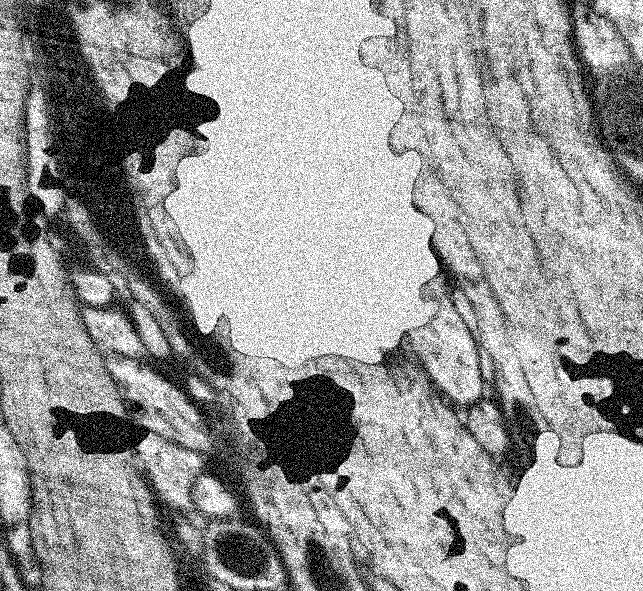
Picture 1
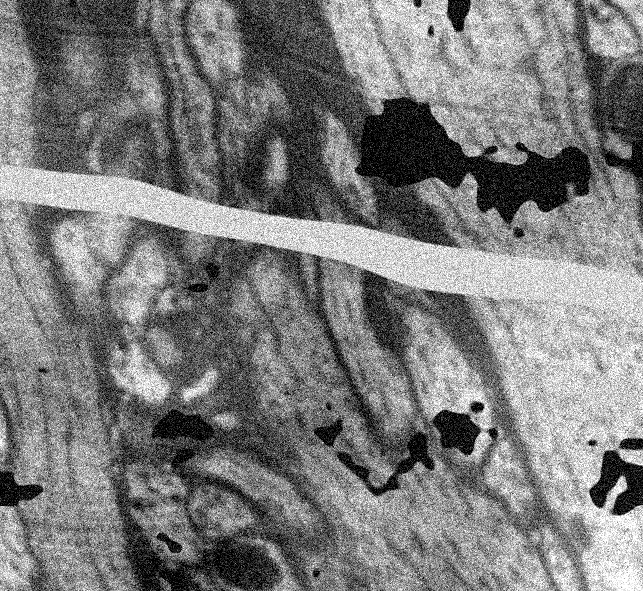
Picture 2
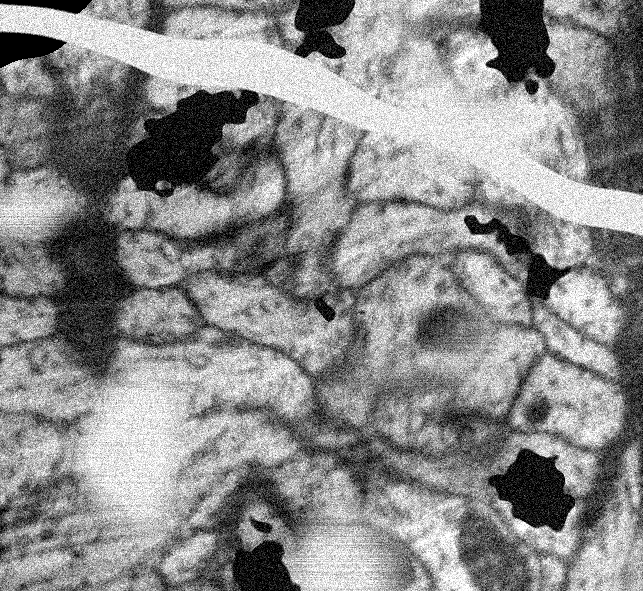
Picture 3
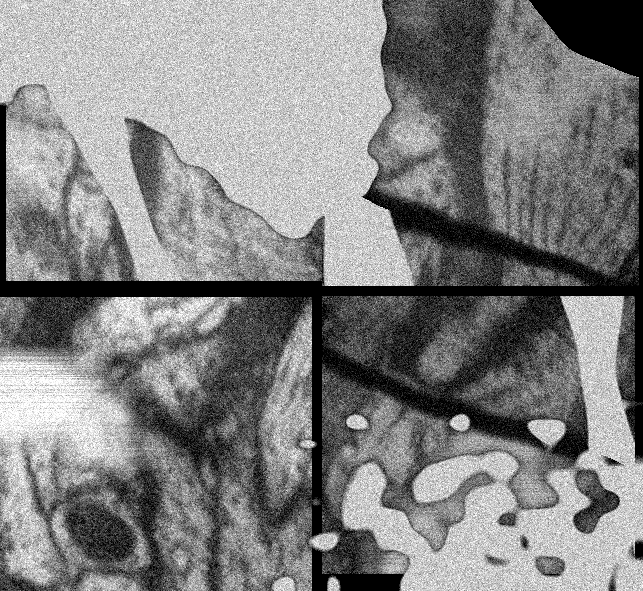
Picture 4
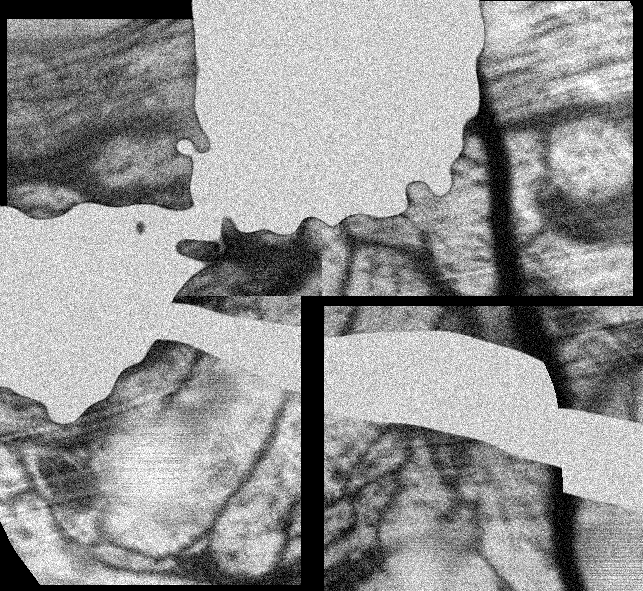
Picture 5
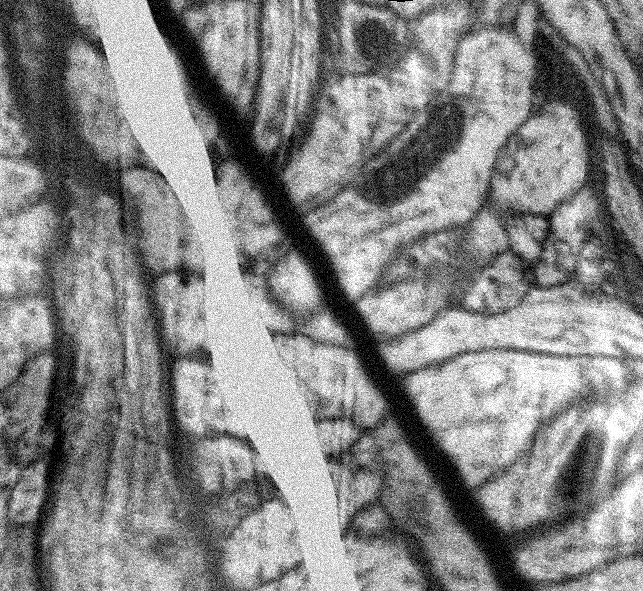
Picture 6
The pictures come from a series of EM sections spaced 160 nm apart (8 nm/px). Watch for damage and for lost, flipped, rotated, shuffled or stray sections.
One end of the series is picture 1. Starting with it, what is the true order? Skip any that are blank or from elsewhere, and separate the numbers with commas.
1, 2, 4, 5, 6, 3

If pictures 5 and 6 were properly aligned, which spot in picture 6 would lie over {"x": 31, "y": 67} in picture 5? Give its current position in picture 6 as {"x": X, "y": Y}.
{"x": 8, "y": 49}

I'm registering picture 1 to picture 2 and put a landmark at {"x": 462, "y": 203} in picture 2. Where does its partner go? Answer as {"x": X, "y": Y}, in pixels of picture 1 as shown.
{"x": 472, "y": 232}

